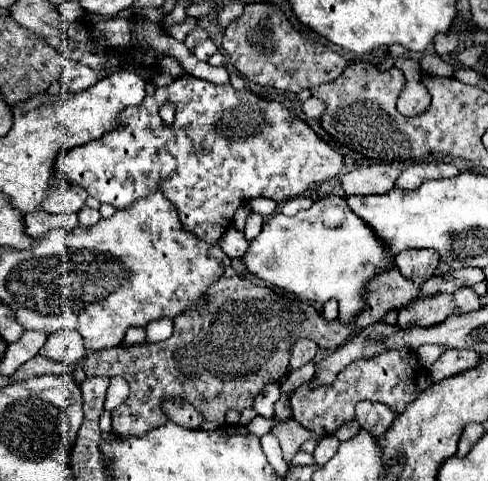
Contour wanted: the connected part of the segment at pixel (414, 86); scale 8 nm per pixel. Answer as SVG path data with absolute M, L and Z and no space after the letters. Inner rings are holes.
M396 57L394 65L398 69L402 69L406 85L401 92L397 101L397 110L404 117L414 117L420 115L428 105L430 105L430 93L426 89L426 85L422 83L422 75L424 71L420 69L418 61L414 59L406 59L406 57Z

